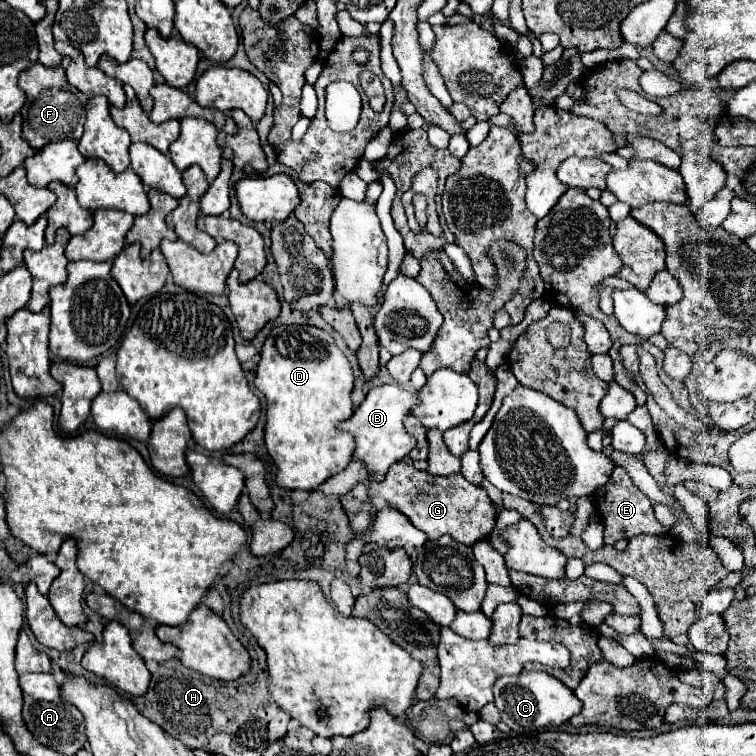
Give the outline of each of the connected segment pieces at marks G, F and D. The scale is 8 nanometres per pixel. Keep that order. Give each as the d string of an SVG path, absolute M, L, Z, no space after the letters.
M397 461L389 467L383 481L369 481L369 495L383 497L389 507L407 515L417 529L429 535L429 539L447 533L453 535L459 543L475 545L477 541L487 539L495 525L495 511L489 495L483 487L471 485L461 473L453 473L449 477L433 477L427 471L417 471L407 461Z
M67 57L55 69L45 67L41 63L35 63L33 67L25 69L19 75L19 87L27 95L27 101L25 101L23 109L21 109L21 115L23 115L23 139L33 149L41 149L43 145L53 143L53 141L79 139L83 135L87 97L79 89L75 89L75 87L71 87L67 83L67 79L65 79L67 65L69 65Z
M311 325L273 327L257 365L255 387L267 397L265 445L277 463L277 485L313 491L351 463L355 437L337 425L353 415L353 369L333 337Z

